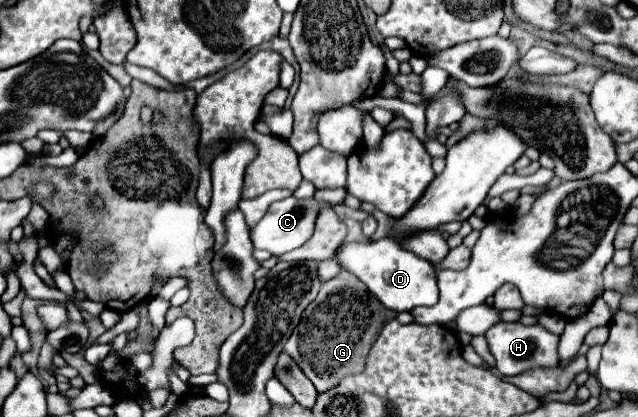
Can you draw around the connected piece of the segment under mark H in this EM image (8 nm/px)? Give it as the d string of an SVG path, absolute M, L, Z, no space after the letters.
M495 323L487 333L485 339L489 349L497 361L497 369L501 375L517 375L533 367L557 367L559 355L557 345L559 337L543 329L541 325L521 325L521 323Z

